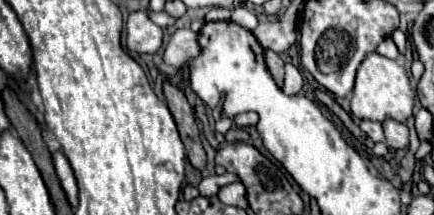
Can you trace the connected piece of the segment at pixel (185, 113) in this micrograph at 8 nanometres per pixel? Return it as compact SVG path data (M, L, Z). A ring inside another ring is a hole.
M165 83L163 91L165 91L165 103L167 103L167 107L169 107L169 111L171 111L173 119L175 119L175 123L177 123L181 141L185 145L189 163L195 169L203 171L205 169L205 149L201 145L199 127L197 127L197 121L195 121L191 105L187 103L187 99L185 99L181 89L175 89L173 85Z

